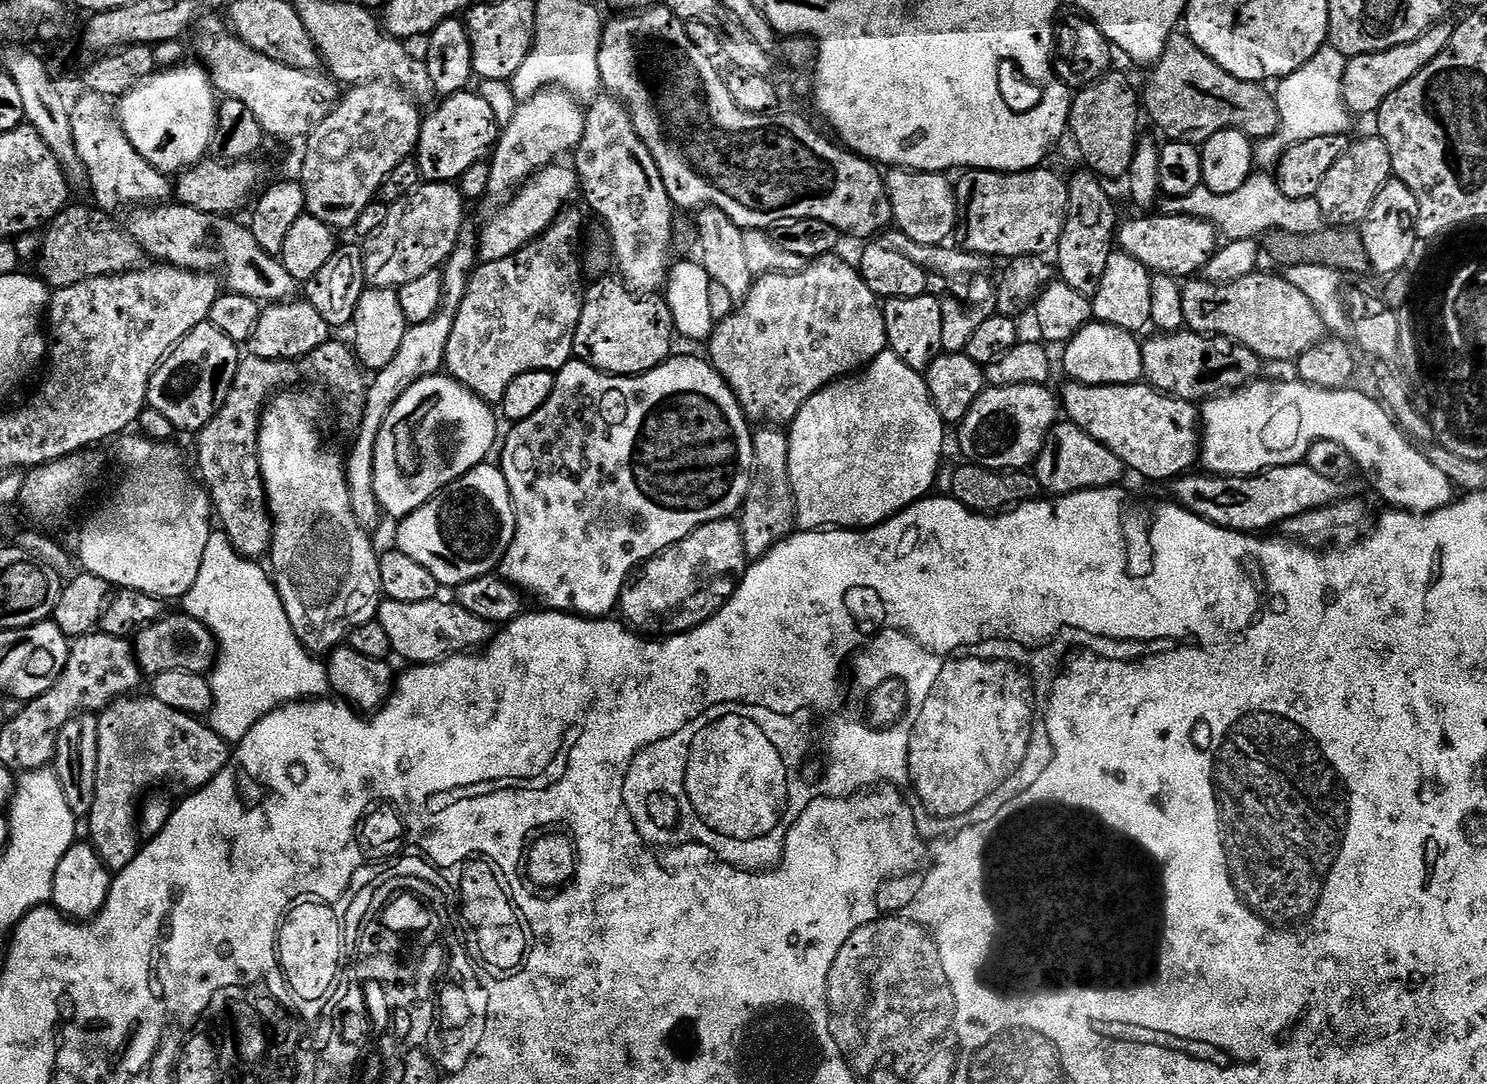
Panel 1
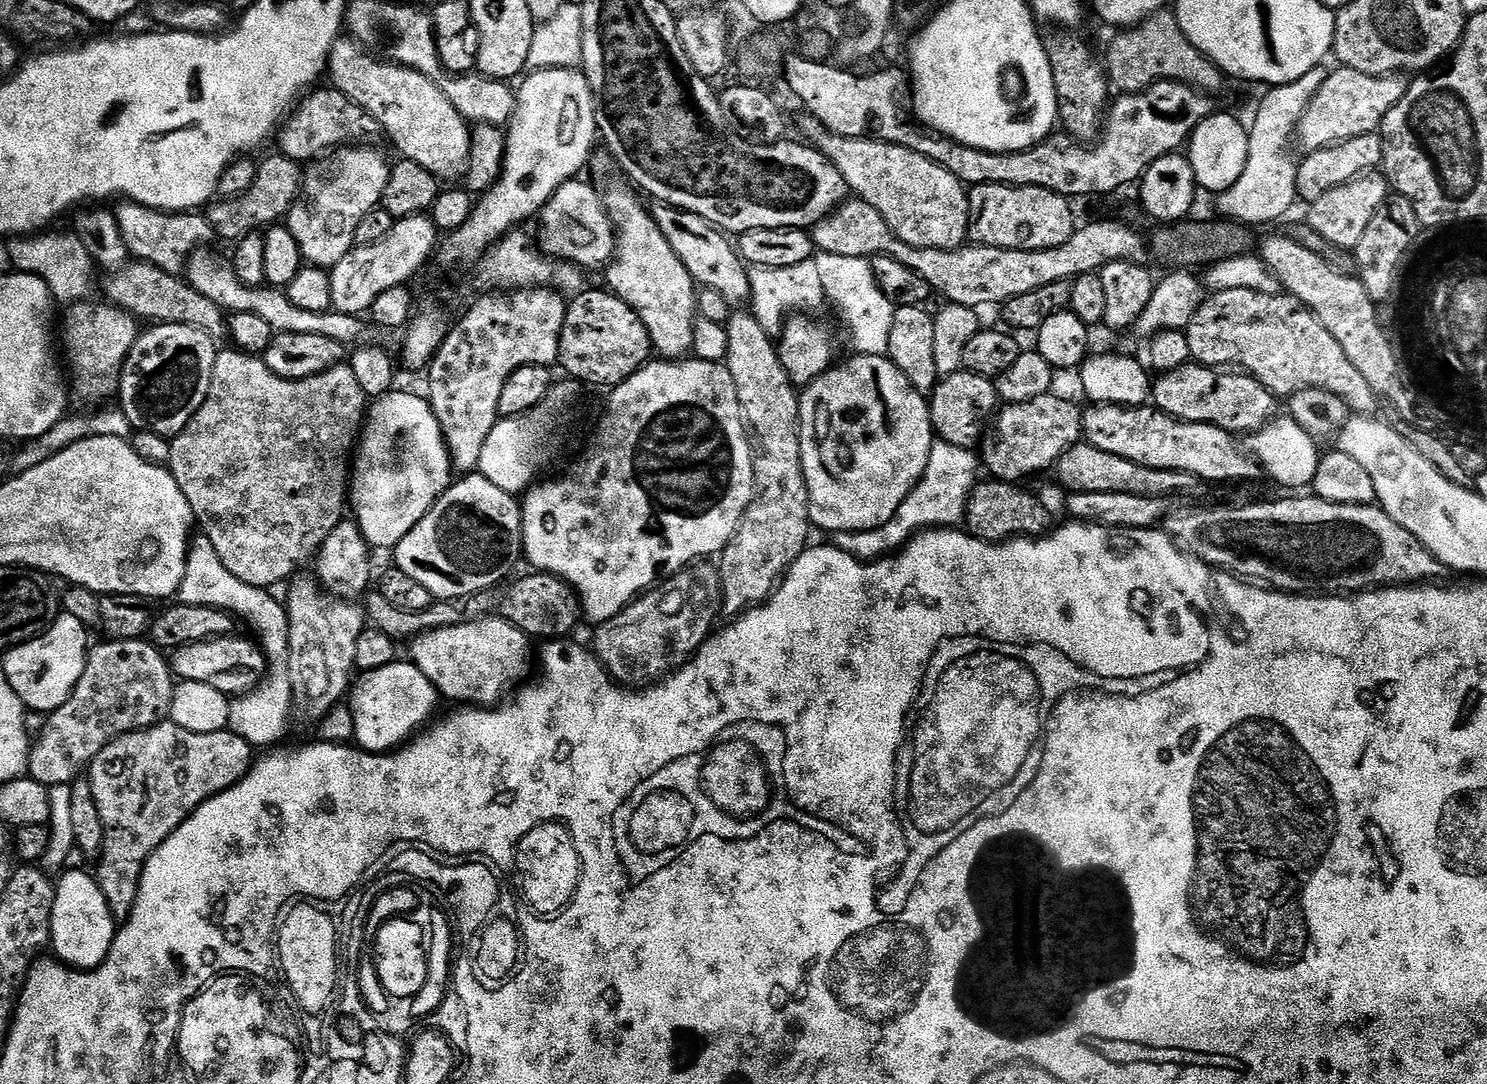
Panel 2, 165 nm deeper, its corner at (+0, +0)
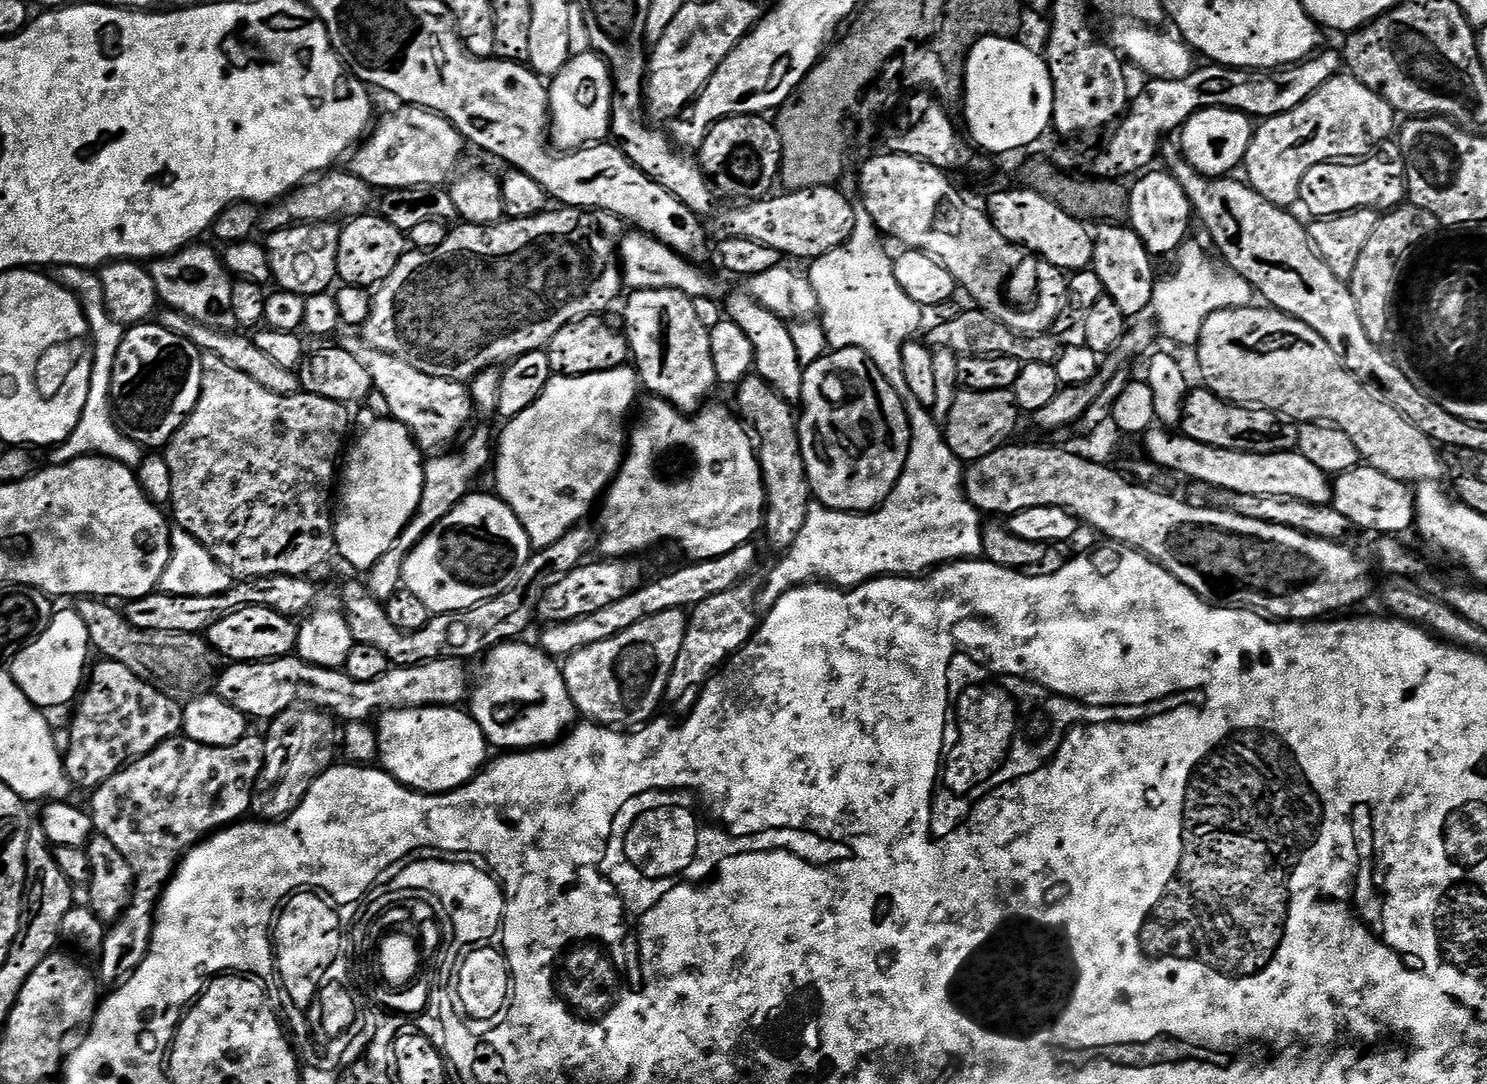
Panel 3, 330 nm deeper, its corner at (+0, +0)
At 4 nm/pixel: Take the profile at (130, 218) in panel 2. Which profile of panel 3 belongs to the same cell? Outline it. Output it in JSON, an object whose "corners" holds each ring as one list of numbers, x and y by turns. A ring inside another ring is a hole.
{"corners":[[196,242,180,249,172,256,161,256,159,260,151,261,150,271,156,295,167,307,186,314,194,322,200,322,202,326,225,330,237,327,234,310,230,306,234,280,225,268,219,251,207,248,204,242]]}

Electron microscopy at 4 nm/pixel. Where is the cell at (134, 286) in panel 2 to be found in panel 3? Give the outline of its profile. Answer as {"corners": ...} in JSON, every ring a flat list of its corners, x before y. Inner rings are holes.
{"corners":[[165,307,163,311,159,313,158,323,166,330,170,330,170,334,178,334,178,338,186,338,190,342,194,342,194,346,198,346,201,353,222,358,230,366,234,366,234,370,242,370,242,374,254,378,254,382,258,382,258,386,270,390,270,394,289,396,301,391,299,375,284,369,283,366,270,359,263,350,258,350,258,346,254,346,251,335,241,334,236,330,202,326,200,322,194,322,189,316,175,312,173,308],[163,311,164,313,162,313],[239,334,244,336,239,336]]}

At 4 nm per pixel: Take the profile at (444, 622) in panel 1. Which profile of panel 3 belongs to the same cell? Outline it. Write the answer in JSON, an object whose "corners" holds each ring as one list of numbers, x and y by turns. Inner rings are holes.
{"corners":[[524,642,499,644,483,657,484,677,470,692,470,713,489,745,496,750,531,750,557,743,577,723,578,713,564,681,564,669,543,648]]}

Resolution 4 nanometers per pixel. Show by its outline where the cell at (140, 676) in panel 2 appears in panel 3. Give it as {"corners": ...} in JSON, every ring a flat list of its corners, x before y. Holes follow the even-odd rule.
{"corners":[[101,659,99,663,91,665,86,687,75,705,76,717,68,728,70,746,62,753,67,783,87,790,99,788,125,764,150,754,162,742,177,739,184,726,181,701,162,694,134,670,126,670,122,662]]}

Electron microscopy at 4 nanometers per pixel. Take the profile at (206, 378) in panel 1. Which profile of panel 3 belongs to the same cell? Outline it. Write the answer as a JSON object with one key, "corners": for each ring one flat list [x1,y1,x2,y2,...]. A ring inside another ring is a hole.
{"corners":[[145,322,143,324,133,324,124,333,124,341,122,346,118,346,118,358,114,358,114,374,112,375,112,407,117,424,120,429,125,432,130,439,138,442,141,448,145,450,160,450,167,445,172,439,172,435,186,422,186,418,194,410,194,406,200,397,202,390,202,353,198,346,194,346,194,342,190,342,186,338,178,338,178,334,170,334,170,330,166,330,158,322]]}

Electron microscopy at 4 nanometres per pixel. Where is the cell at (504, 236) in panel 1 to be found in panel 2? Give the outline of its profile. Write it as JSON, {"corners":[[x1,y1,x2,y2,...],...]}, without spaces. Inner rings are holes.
{"corners":[[580,178,567,180,548,200,539,217,541,226,538,246,543,254,553,256,556,259,564,259,577,267,588,269,601,266,602,268,615,257,616,229,605,209,599,191,591,183,582,181,583,179]]}

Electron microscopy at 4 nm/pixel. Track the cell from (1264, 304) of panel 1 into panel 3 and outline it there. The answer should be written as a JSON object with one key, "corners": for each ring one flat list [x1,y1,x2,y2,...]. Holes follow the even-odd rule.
{"corners":[[1271,306,1218,310,1210,314,1206,322,1202,322,1194,352,1200,363,1203,387,1209,388,1218,398,1229,400,1232,404,1265,408,1267,412,1275,412,1288,422,1333,424,1348,435,1354,446,1358,446,1358,454,1367,467,1382,470,1382,474,1390,474,1390,478,1402,480,1409,486,1417,482,1443,481,1441,449,1430,438,1426,438,1422,430,1418,430,1418,426,1414,426,1401,412,1394,410,1394,406,1387,404,1361,380,1350,375,1344,369,1338,354,1330,350,1330,342,1325,342,1319,334,1314,334,1314,330,1306,326,1306,322,1298,322,1298,318,1287,316]]}

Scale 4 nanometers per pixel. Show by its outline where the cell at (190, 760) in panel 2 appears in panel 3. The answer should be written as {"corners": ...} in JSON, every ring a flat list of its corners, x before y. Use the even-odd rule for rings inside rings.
{"corners":[[246,735,234,746,221,748,177,738,162,742,150,750,150,754,139,756,125,764,105,784,91,793,90,815,95,831,110,838,110,842,118,846,122,858,130,862,130,870,134,870,136,879,130,906,104,933,104,944,98,953,98,980,101,985,122,984,134,974,134,970,138,970,138,966,142,966,146,954,152,950,152,931,156,925,156,909,160,906,160,897,164,895,164,888,172,879,180,861,184,859,184,853,195,848,201,840,208,839,212,833,243,821,249,815,252,793,256,791,256,780,260,777,263,765,264,741,259,735]]}

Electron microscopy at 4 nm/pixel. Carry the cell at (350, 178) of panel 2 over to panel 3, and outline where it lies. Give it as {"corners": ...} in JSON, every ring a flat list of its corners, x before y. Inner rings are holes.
{"corners":[[297,224,294,228,278,230,267,237,266,247,270,258,270,270,275,287,282,292,298,294,302,297,317,296,328,292,337,283,336,259,341,225]]}

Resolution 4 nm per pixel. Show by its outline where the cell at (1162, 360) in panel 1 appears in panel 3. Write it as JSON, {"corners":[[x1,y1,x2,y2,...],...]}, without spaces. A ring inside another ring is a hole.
{"corners":[[1203,386,1193,387,1189,391,1182,406,1178,428,1186,438,1194,438,1194,442,1250,454,1291,452,1296,448,1300,433,1295,423,1285,422,1275,412,1267,412,1265,408,1232,404,1229,400,1218,398,1209,388]]}

